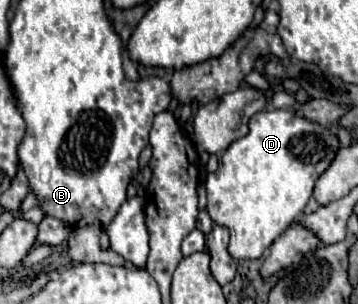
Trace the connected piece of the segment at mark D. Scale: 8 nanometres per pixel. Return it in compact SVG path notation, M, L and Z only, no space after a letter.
M265 109L249 121L249 133L233 141L219 157L215 173L207 175L207 213L229 229L229 255L257 259L297 219L307 205L317 177L339 149L333 127L297 117L291 109Z

